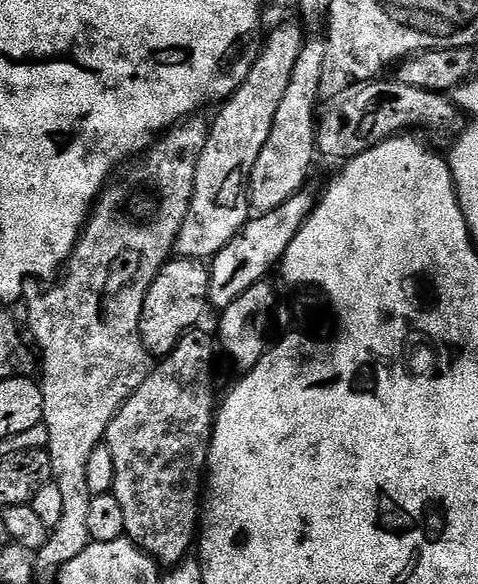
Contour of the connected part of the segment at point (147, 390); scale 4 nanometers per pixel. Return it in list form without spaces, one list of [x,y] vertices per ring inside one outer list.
[[[202,328],[186,331],[176,348],[151,369],[144,384],[119,408],[106,429],[104,444],[112,452],[116,468],[112,493],[124,512],[125,537],[162,568],[173,568],[183,561],[200,530],[200,503],[216,417],[216,342],[210,338]]]

